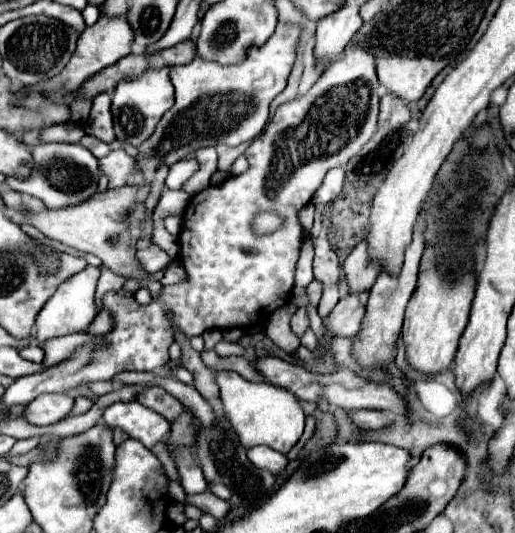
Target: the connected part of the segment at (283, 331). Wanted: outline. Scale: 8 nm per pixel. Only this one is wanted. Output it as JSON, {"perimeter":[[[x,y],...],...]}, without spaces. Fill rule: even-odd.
{"perimeter":[[[288,303],[282,309],[277,309],[272,314],[272,317],[268,319],[268,323],[266,323],[266,335],[278,345],[278,347],[282,347],[284,351],[288,351],[288,353],[294,353],[296,351],[296,347],[300,345],[300,339],[292,333],[292,329],[290,329],[290,319],[292,319],[293,314],[297,311],[297,306]]]}

